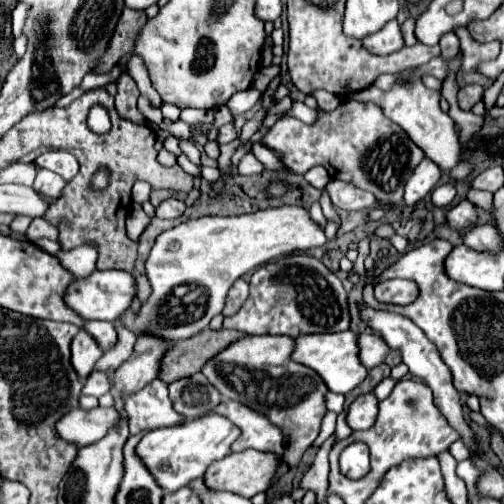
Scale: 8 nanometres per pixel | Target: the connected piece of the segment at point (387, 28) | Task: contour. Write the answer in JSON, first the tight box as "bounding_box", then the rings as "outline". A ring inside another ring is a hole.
{"bounding_box":[362,20,404,56],"outline":[[[392,20],[388,24],[384,24],[376,34],[370,34],[368,38],[364,38],[362,44],[366,50],[370,50],[372,54],[378,54],[378,56],[386,56],[386,54],[400,50],[404,46],[404,42],[402,42],[398,22]]]}

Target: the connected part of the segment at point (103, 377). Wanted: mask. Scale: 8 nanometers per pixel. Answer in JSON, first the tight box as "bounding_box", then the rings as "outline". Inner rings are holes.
{"bounding_box":[82,370,110,396],"outline":[[[94,370],[86,382],[84,382],[84,388],[82,388],[82,394],[90,394],[90,396],[102,396],[110,390],[110,378],[106,372],[98,372]]]}

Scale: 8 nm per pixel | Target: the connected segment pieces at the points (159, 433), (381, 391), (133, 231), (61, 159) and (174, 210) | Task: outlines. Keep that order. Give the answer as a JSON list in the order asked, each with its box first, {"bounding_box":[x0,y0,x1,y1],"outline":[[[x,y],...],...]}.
[{"bounding_box":[136,414,240,492],"outline":[[[206,414],[182,426],[146,432],[136,444],[136,456],[144,462],[144,466],[156,478],[162,490],[176,492],[178,488],[188,486],[192,480],[202,478],[212,460],[220,460],[230,454],[230,446],[238,436],[240,430],[228,418],[220,414]]]},{"bounding_box":[374,378,396,400],"outline":[[[384,378],[384,380],[374,388],[374,396],[376,396],[378,400],[384,400],[386,396],[390,396],[390,392],[392,392],[394,384],[396,384],[396,380],[394,380],[394,378]]]},{"bounding_box":[126,204,152,242],"outline":[[[132,204],[132,210],[130,210],[128,218],[126,218],[128,238],[132,238],[132,240],[136,242],[136,240],[140,238],[140,234],[146,230],[146,226],[148,226],[150,220],[152,220],[152,218],[142,210],[140,204]]]},{"bounding_box":[34,150,78,182],"outline":[[[50,150],[46,154],[42,154],[40,158],[34,160],[38,166],[56,172],[58,176],[62,176],[66,182],[72,180],[78,174],[78,162],[70,152],[64,150]]]},{"bounding_box":[156,198,186,220],"outline":[[[168,198],[168,200],[164,200],[164,202],[156,208],[156,216],[158,216],[158,218],[168,218],[168,220],[172,220],[172,218],[180,218],[180,216],[184,214],[184,210],[186,210],[186,204],[184,204],[184,202],[180,202],[180,200],[176,200],[176,198]]]}]

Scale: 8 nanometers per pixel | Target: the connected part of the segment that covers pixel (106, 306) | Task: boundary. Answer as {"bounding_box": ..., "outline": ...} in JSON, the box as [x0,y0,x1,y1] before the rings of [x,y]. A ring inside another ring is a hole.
{"bounding_box":[64,270,136,320],"outline":[[[94,270],[90,276],[74,280],[72,286],[68,286],[68,290],[64,292],[64,304],[76,314],[80,314],[80,318],[84,320],[116,320],[128,310],[134,294],[136,286],[130,272]]]}

